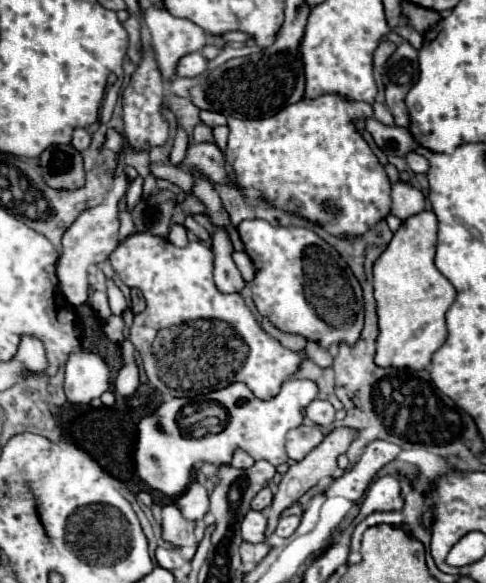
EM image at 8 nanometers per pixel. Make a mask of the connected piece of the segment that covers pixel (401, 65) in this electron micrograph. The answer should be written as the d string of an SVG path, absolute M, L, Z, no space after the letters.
M402 43L386 61L386 105L396 119L396 125L408 127L410 117L404 105L406 93L418 81L418 51L410 43Z

